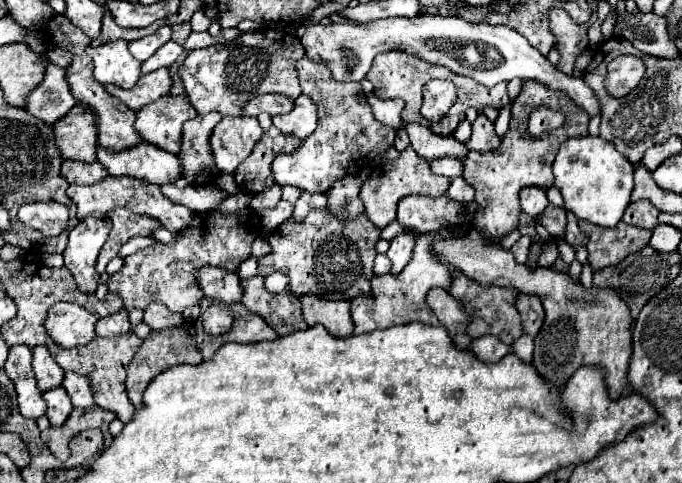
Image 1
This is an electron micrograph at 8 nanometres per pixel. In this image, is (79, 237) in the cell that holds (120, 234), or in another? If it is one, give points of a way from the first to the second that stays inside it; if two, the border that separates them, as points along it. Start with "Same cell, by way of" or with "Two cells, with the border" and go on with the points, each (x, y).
Two cells, with the border (101, 274), (97, 271), (96, 264), (98, 263), (102, 246), (106, 243), (113, 226), (108, 215)

